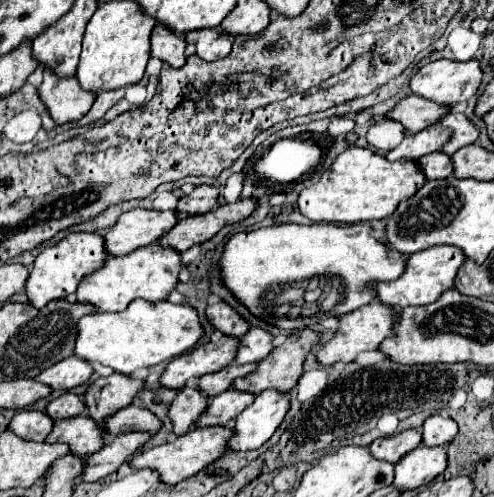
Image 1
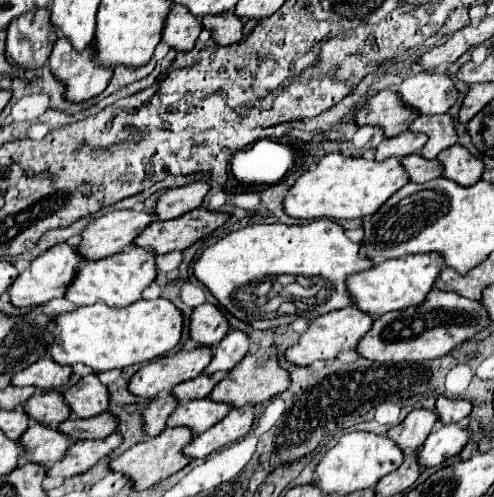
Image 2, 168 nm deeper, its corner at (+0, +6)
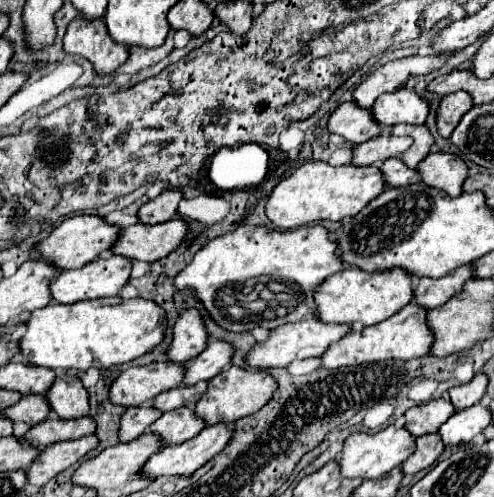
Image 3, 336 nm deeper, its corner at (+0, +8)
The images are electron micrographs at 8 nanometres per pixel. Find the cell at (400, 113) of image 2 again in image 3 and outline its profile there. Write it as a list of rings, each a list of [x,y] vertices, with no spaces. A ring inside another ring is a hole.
[[[351,102],[339,104],[337,110],[331,112],[327,130],[329,130],[329,134],[343,136],[353,146],[361,144],[363,140],[375,138],[377,134],[383,132],[383,128],[379,128],[375,124],[375,120],[371,120],[369,110],[355,108],[355,104],[351,104]]]

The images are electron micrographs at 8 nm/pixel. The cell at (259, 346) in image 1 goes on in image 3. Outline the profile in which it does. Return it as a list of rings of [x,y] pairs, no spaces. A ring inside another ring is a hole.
[[[221,340],[209,342],[205,346],[205,350],[191,360],[191,364],[187,362],[187,368],[185,368],[185,374],[183,374],[183,384],[193,386],[193,384],[197,384],[201,380],[213,378],[225,366],[229,366],[231,354],[233,354],[231,344],[221,342]]]

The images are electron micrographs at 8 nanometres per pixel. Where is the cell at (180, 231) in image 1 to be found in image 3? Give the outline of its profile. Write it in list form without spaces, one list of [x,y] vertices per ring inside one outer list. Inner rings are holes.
[[[181,218],[167,220],[155,226],[133,224],[119,232],[119,238],[111,246],[113,254],[127,256],[129,260],[155,262],[171,254],[187,234],[187,224]]]

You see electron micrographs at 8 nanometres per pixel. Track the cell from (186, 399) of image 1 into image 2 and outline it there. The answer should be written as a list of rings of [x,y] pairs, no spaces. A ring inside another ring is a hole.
[[[163,394],[157,396],[143,412],[143,420],[145,420],[145,432],[149,436],[157,436],[167,428],[167,420],[169,416],[175,412],[175,408],[179,406],[179,400],[173,394]]]

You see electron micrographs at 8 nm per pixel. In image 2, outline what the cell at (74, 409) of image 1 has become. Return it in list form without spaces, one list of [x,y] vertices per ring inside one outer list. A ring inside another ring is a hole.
[[[51,390],[45,394],[33,394],[25,402],[25,412],[33,420],[47,424],[47,426],[61,424],[71,418],[71,408],[67,406],[63,392],[59,392],[59,390]]]

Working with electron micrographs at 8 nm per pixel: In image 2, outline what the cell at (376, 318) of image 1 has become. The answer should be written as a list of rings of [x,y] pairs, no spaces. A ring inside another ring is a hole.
[[[357,306],[333,310],[329,314],[315,318],[311,322],[311,326],[305,330],[305,334],[299,338],[299,342],[285,352],[285,358],[297,366],[309,366],[315,360],[333,360],[333,358],[337,358],[339,352],[355,350],[359,340],[371,330],[371,326],[373,326],[371,314],[361,312]]]

